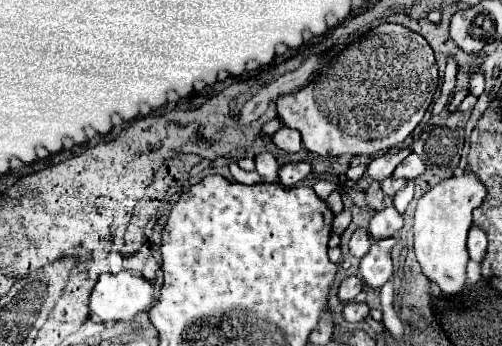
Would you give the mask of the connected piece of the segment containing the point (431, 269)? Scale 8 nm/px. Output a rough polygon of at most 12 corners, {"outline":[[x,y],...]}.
{"outline":[[474,174],[418,200],[416,258],[446,296],[466,282],[466,234],[486,198]]}

